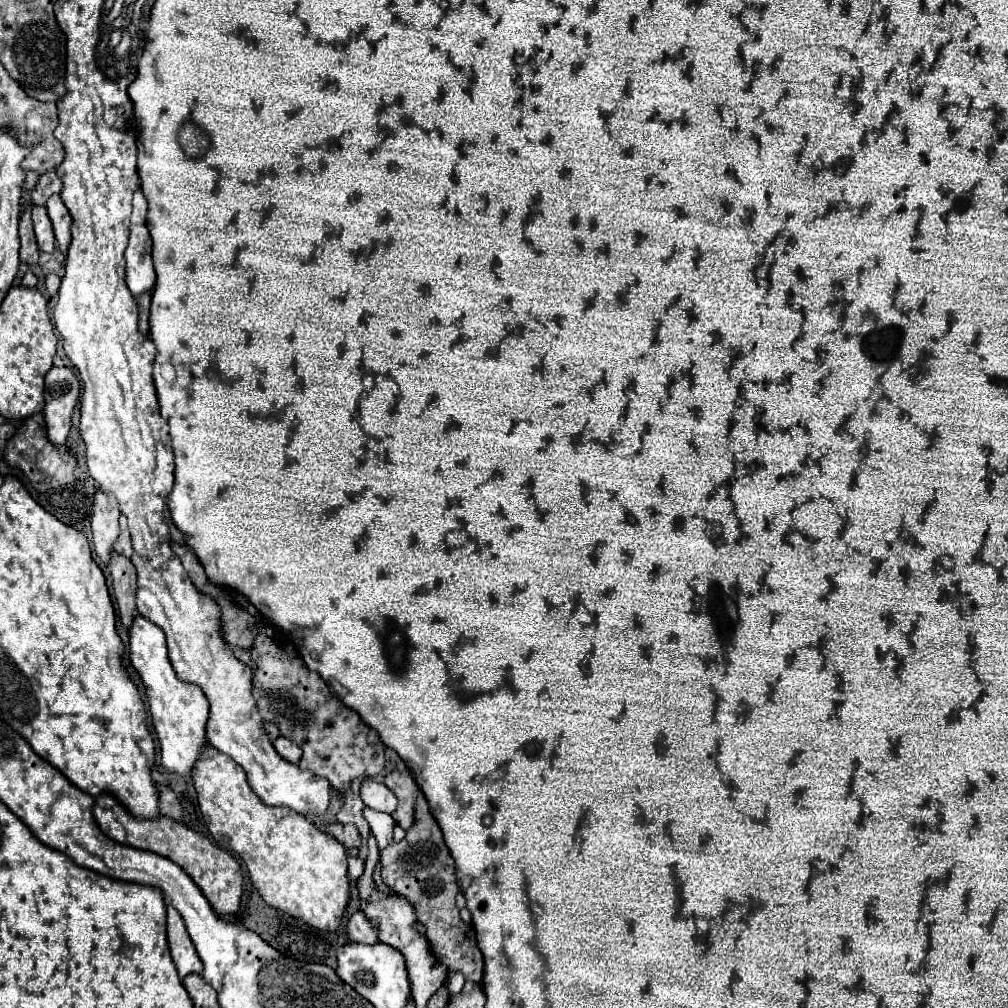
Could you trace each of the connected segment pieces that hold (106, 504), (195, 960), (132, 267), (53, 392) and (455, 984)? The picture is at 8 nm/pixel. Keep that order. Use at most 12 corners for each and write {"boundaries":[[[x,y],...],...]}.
{"boundaries":[[[93,494],[93,546],[101,562],[119,536],[119,506]],[[169,906],[167,940],[179,978],[201,974],[203,962],[181,914]],[[131,226],[125,282],[133,296],[155,286],[147,226]],[[65,366],[45,376],[45,426],[65,446],[79,378]],[[459,972],[449,974],[447,990],[459,994],[465,984]]]}

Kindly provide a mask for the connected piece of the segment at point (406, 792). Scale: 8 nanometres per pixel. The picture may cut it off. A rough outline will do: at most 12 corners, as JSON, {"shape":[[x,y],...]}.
{"shape":[[391,772],[385,786],[397,796],[393,820],[413,826],[417,784],[409,772]]}

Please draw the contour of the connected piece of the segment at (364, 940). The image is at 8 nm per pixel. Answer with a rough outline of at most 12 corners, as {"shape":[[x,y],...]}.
{"shape":[[355,912],[347,922],[349,942],[377,944],[371,922]]}

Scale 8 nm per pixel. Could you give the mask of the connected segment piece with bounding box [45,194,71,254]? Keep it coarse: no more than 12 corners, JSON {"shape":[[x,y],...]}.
{"shape":[[59,194],[47,200],[59,250],[71,242],[71,216]]}

